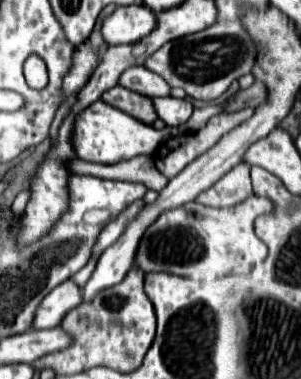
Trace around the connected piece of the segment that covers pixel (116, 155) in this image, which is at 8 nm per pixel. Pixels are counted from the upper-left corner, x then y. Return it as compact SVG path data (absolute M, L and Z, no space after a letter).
M97 100L87 110L83 110L83 116L77 118L73 142L77 156L81 160L99 164L117 164L121 160L129 160L141 154L153 154L163 142L167 142L173 136L177 136L177 128L167 126L165 130L155 130L153 126L131 118L123 110L117 110L111 104Z

